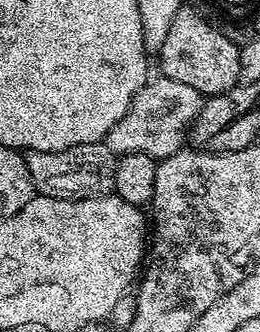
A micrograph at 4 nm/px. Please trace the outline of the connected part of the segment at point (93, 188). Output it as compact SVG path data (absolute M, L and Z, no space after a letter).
M102 141L69 147L63 151L26 151L28 173L39 195L53 199L88 199L92 195L109 195L114 190L118 157Z

